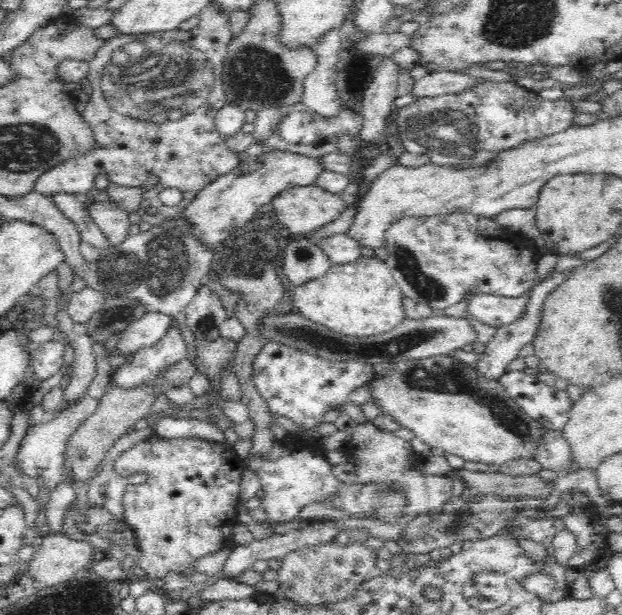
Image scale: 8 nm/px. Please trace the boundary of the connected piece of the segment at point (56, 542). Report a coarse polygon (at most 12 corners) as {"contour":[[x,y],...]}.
{"contour":[[46,531],[25,573],[56,587],[92,564],[87,541]]}

